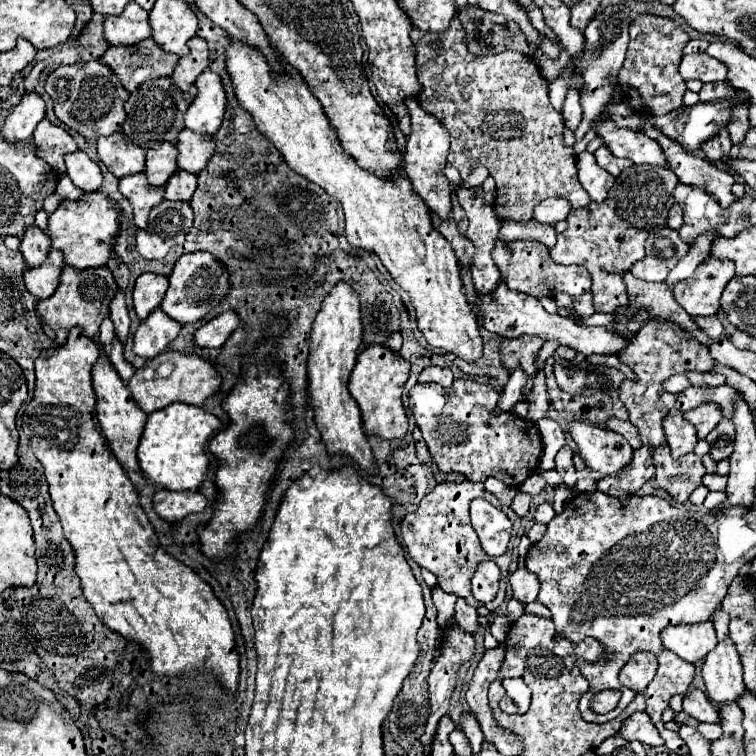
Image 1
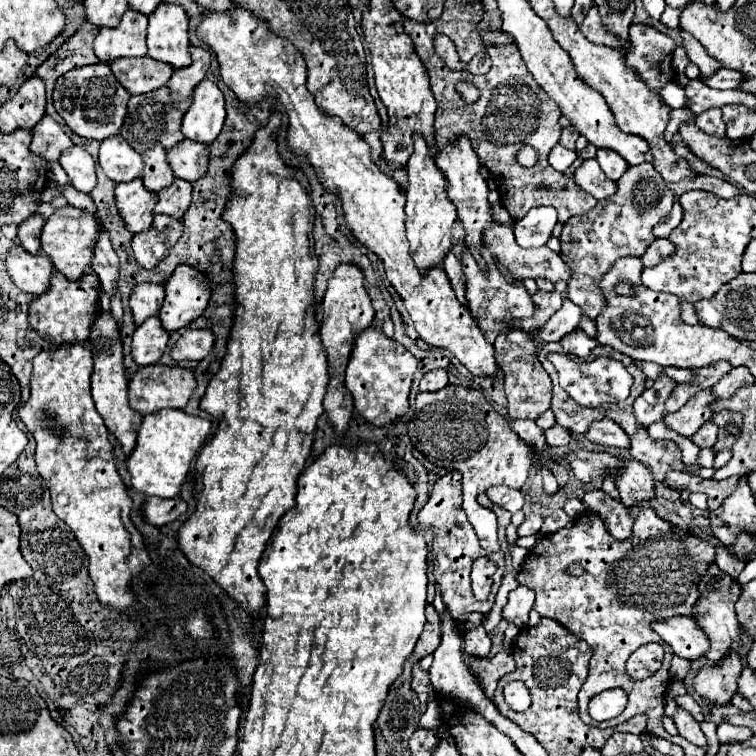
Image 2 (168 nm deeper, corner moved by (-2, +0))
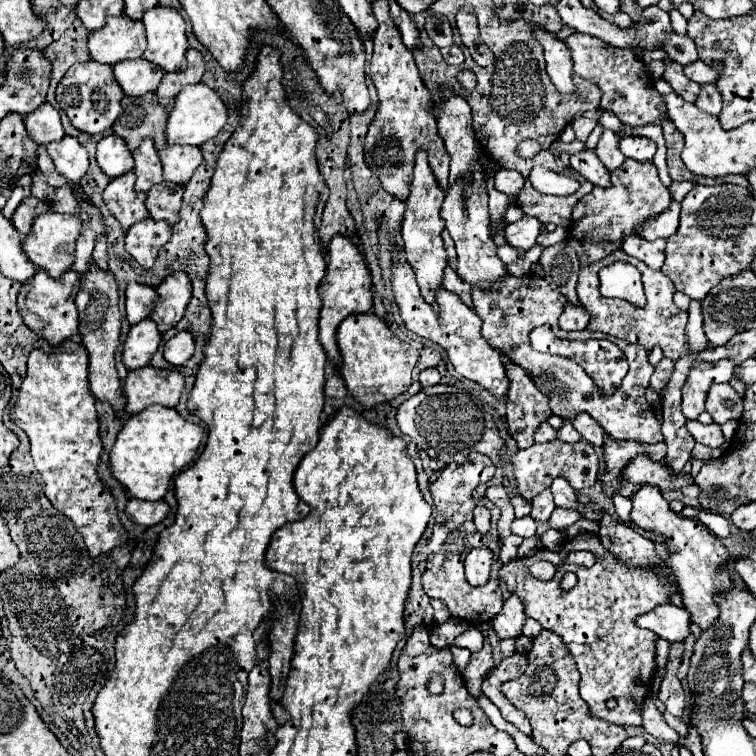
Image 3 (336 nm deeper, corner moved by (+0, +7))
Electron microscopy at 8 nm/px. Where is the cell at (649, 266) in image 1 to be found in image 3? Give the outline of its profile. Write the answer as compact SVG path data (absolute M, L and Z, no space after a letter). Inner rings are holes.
M631 236L623 244L623 252L627 252L629 256L639 258L649 268L661 268L663 260L665 260L665 240L661 238L661 240L655 240L655 242L649 242L645 238Z

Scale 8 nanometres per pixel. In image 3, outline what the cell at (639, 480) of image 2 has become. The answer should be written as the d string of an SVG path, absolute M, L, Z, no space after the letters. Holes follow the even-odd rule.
M641 484L639 490L635 490L629 496L629 500L633 504L631 522L643 530L663 534L665 542L671 546L669 566L673 566L673 574L677 576L683 604L691 614L691 622L695 622L705 632L719 618L719 604L715 602L715 596L721 592L729 592L733 588L733 578L725 564L729 556L727 548L701 522L675 514L669 508L669 502L663 498L661 490L653 484Z

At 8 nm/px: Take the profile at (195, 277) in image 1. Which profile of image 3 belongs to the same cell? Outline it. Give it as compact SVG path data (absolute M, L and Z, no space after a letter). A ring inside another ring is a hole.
M179 270L167 276L161 286L157 286L159 302L151 314L151 320L161 332L173 328L183 318L183 312L191 302L191 290L189 276Z

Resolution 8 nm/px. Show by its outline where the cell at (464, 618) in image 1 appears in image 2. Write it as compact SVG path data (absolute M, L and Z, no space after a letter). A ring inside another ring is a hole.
M475 627L463 635L463 651L469 657L487 657L491 651L491 639L483 627Z

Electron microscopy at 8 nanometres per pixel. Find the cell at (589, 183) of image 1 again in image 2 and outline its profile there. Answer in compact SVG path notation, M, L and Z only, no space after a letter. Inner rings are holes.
M587 159L575 169L575 183L595 199L607 199L617 191L615 181L605 177L597 159Z

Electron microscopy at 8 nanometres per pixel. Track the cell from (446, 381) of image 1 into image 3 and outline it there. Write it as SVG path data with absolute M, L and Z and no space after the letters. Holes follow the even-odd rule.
M427 368L427 370L423 370L419 374L419 382L421 382L423 388L435 386L435 384L439 384L439 380L441 380L441 376L439 376L439 370L437 368Z

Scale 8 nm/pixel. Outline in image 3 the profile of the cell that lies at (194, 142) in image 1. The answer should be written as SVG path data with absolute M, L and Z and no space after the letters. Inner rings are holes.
M167 146L159 150L163 162L163 178L169 184L185 184L197 166L203 162L203 152L199 146Z

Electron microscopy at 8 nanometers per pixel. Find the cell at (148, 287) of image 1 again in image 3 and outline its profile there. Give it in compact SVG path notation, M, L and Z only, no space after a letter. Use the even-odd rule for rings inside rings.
M137 282L127 284L125 296L127 296L127 320L131 326L143 318L149 318L159 298L153 286L137 284Z

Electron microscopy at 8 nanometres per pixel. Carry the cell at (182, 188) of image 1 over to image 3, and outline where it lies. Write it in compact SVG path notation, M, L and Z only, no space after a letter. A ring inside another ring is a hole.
M161 182L149 190L145 206L147 206L153 220L167 220L169 224L175 224L179 220L181 196L183 196L181 184Z

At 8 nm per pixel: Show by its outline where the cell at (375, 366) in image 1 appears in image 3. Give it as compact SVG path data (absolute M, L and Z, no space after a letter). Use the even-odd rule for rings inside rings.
M373 312L345 318L337 330L337 342L343 356L341 376L347 390L363 408L375 408L377 404L389 402L409 390L411 372L417 364L419 350L393 336L387 324Z

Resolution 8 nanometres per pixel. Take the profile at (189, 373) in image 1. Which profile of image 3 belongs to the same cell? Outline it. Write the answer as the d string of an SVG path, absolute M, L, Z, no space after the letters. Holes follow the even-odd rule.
M143 366L125 378L125 396L127 396L127 414L137 414L151 404L161 404L175 408L179 396L185 388L185 378L179 370L165 370Z

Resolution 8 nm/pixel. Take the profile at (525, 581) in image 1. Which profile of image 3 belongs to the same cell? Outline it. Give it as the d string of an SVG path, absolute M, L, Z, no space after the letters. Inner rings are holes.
M511 594L501 612L491 620L495 632L499 638L513 638L521 634L521 628L525 624L525 604L517 594Z

